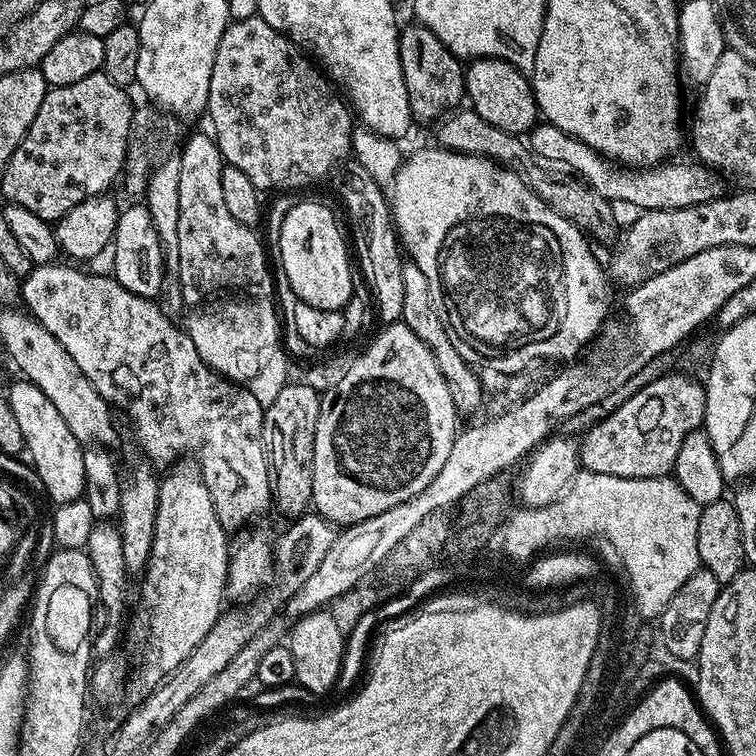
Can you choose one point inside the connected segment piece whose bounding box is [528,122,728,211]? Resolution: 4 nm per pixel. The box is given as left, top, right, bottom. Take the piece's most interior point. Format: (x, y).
(669, 186)

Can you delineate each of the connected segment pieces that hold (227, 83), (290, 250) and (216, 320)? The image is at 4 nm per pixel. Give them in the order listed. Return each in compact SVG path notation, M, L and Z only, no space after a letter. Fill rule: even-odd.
M258 14L251 15L245 20L233 19L222 34L222 42L218 42L206 109L206 117L212 123L210 132L224 156L225 165L242 170L258 190L304 188L324 175L325 179L337 164L349 159L354 116L341 93L309 59L305 49L274 30L274 26Z
M304 200L285 214L280 224L280 268L297 301L326 311L343 310L350 303L354 264L346 236L345 240L335 214L316 200Z
M224 300L208 302L197 307L188 316L186 331L194 342L198 354L202 354L202 362L206 362L220 376L237 382L249 382L265 365L267 358L275 348L281 347L280 320L276 317L276 308L268 300Z

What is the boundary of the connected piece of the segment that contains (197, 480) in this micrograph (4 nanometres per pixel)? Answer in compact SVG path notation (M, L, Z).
M195 463L171 465L168 477L160 480L158 490L158 510L154 522L154 542L150 550L148 566L142 573L144 586L140 592L140 605L136 608L136 617L132 620L132 629L127 629L126 636L132 639L132 664L136 673L131 673L130 684L147 694L152 691L172 672L194 654L195 648L211 627L221 616L225 607L226 593L228 590L228 557L230 555L229 533L218 522L218 514L214 510L214 502L210 498L210 490L200 477L200 470Z

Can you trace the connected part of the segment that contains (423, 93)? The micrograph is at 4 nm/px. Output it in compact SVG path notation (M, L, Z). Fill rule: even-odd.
M411 22L401 29L399 36L399 61L402 62L403 81L406 83L415 123L437 121L450 111L457 109L466 94L464 87L465 69L459 57L445 46L428 27Z

